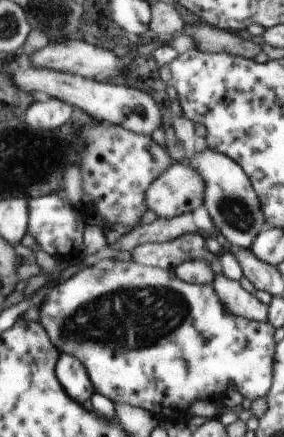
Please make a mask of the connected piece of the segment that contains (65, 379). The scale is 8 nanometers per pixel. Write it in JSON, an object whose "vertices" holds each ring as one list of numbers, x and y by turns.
{"vertices":[[61,354,57,363,56,374,59,382,65,388,65,392,81,404,91,400,96,393,96,388,85,364,75,355]]}

